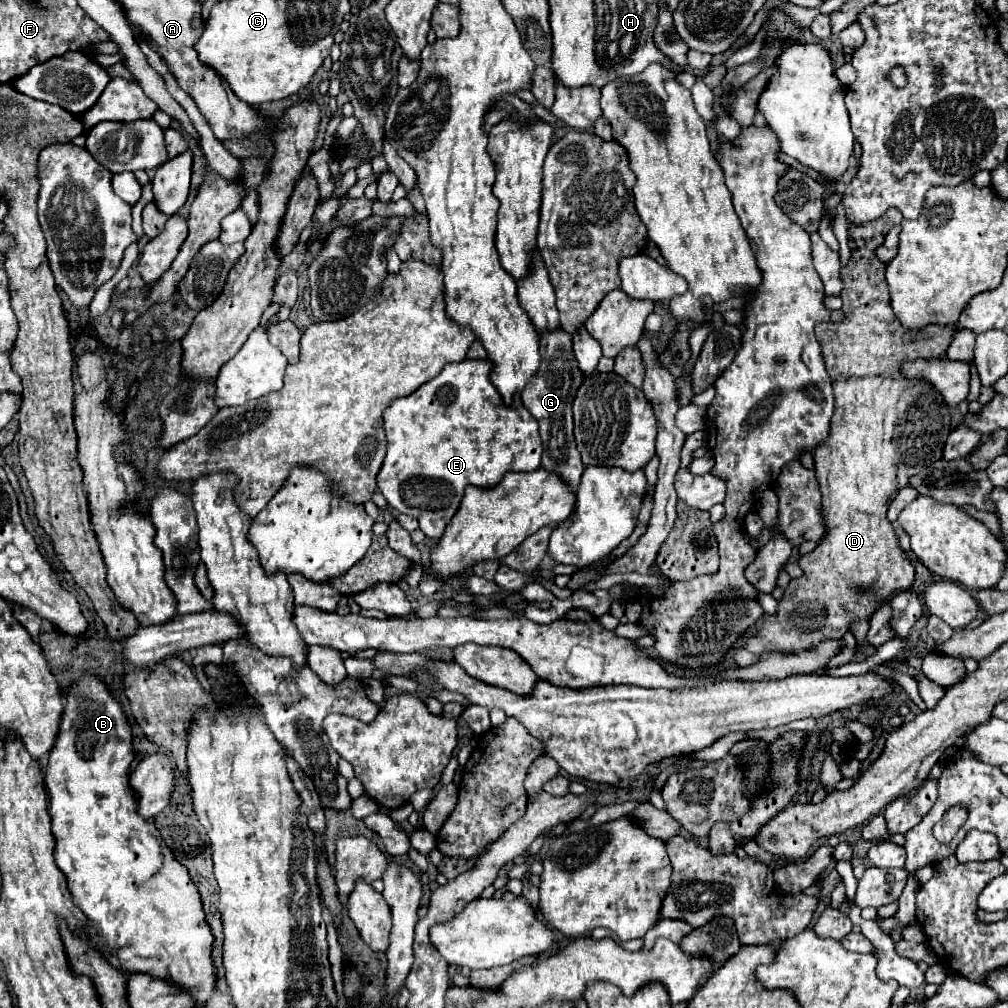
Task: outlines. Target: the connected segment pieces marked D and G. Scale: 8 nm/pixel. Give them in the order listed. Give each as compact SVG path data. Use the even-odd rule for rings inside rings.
M889 207L885 215L875 221L877 223L849 225L849 239L855 247L851 249L847 267L841 269L841 311L845 319L839 323L821 321L815 325L815 335L823 347L823 357L833 379L835 395L835 413L831 417L829 437L813 451L817 481L823 493L827 535L811 555L803 555L799 559L803 575L789 581L783 599L779 601L777 613L773 617L765 617L765 623L757 631L755 639L745 641L745 649L755 655L767 651L807 649L823 639L841 639L849 631L851 619L869 619L885 597L889 597L893 591L909 589L915 581L915 567L899 547L897 533L887 519L887 507L895 493L905 487L913 475L943 457L943 447L947 435L951 433L951 415L941 393L925 379L907 379L901 375L901 365L915 359L943 359L957 327L927 325L919 331L903 329L889 303L889 289L885 281L887 263L875 255L875 249L883 245L887 231L901 223L903 215L897 207ZM855 587L865 587L869 591L859 593L853 591Z
M557 327L553 331L541 331L539 333L539 351L541 351L541 365L539 365L537 373L529 379L525 389L521 391L521 399L523 399L523 405L527 407L527 411L539 421L539 433L543 439L541 467L563 475L569 483L569 489L575 493L585 467L579 459L579 451L575 447L571 405L573 405L577 389L585 381L585 375L579 369L575 353L573 353L573 337L563 327Z

